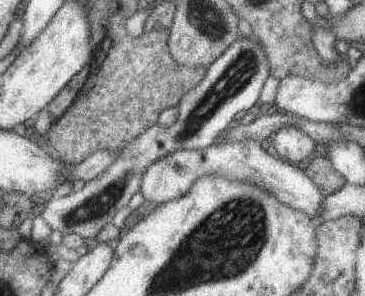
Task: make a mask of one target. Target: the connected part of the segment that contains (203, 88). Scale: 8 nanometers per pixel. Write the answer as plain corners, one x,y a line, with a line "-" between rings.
240,34
206,68
204,77
184,92
178,105
178,119
170,127
160,123
153,125
137,137
134,145
126,146
116,163
98,177
88,180
81,190
70,192
65,197
49,199
41,216
50,224
56,238
64,234
78,234
84,239
96,237
106,225
112,224
116,212
126,207
132,195
139,191
141,175
151,163
178,150
195,150
217,143
240,111
256,105
270,74
265,47
256,39
256,35
247,37

